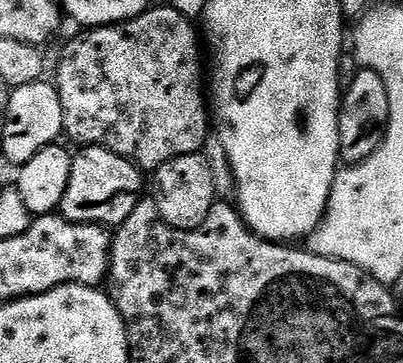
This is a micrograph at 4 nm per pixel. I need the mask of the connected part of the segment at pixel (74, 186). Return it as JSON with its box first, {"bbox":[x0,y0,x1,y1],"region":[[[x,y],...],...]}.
{"bbox":[60,147,147,227],"region":[[[85,147],[73,159],[71,179],[61,200],[60,216],[80,225],[104,225],[116,227],[124,223],[127,215],[143,199],[147,189],[147,177],[133,162],[106,149]]]}

